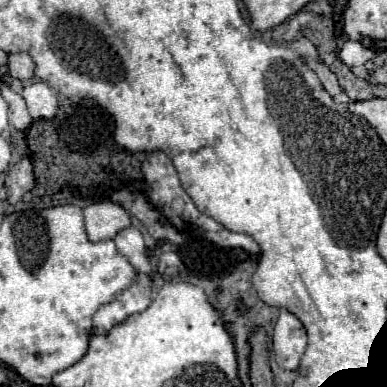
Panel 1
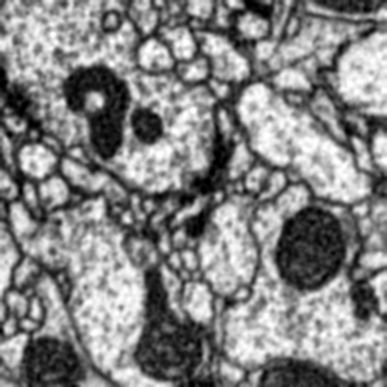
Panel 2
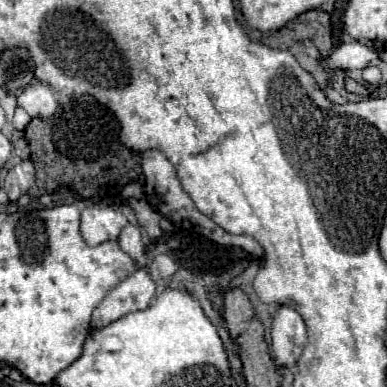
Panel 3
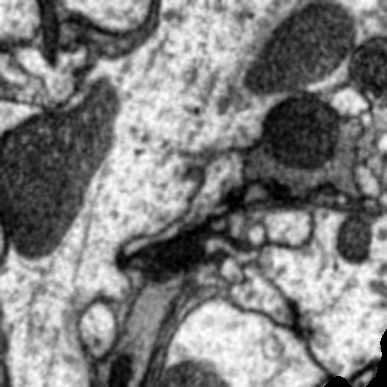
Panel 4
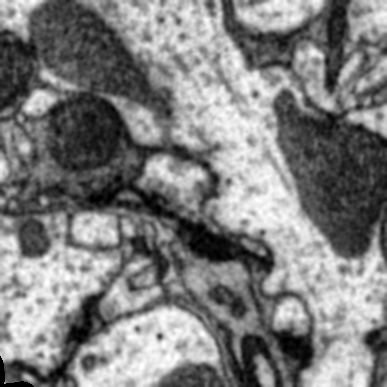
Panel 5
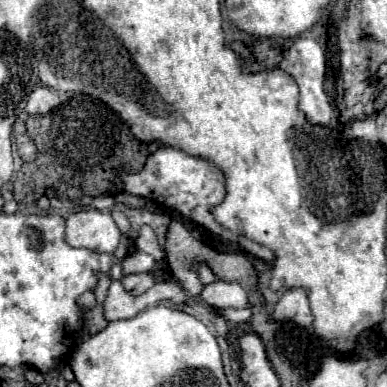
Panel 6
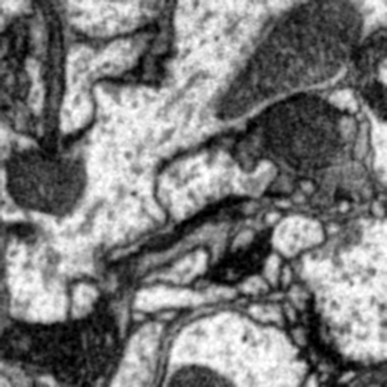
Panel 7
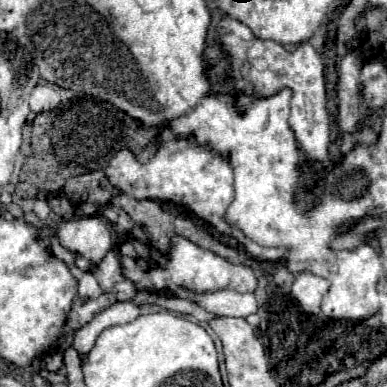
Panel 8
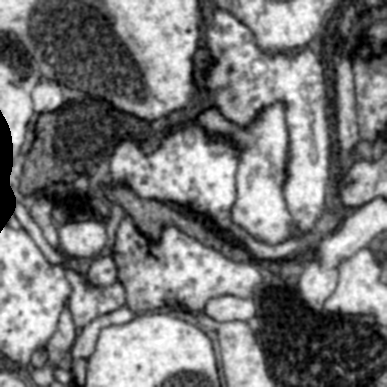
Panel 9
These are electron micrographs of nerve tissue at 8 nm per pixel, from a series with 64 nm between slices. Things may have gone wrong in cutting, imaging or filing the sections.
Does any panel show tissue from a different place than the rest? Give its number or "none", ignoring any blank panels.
2

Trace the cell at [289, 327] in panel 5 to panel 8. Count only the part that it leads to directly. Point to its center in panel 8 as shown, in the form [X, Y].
[309, 289]

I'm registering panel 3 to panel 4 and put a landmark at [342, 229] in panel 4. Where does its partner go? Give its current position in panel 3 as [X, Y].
[44, 229]

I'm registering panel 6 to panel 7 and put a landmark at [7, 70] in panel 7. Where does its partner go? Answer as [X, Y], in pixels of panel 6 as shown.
[379, 70]

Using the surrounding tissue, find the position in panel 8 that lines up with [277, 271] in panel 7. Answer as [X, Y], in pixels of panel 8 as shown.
[109, 271]

